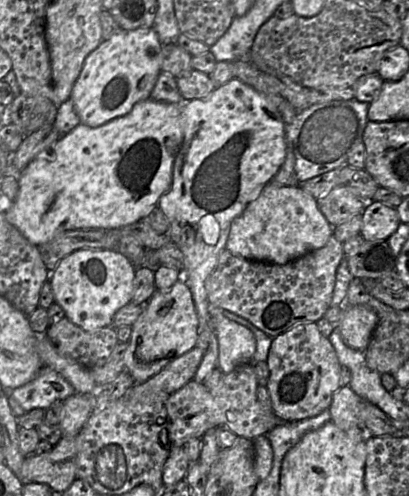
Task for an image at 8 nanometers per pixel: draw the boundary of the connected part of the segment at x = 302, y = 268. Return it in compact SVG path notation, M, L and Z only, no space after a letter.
M333 235L323 247L286 264L248 260L224 249L205 288L211 305L247 319L274 338L297 324L324 317L332 305L336 271L344 257L343 243Z

